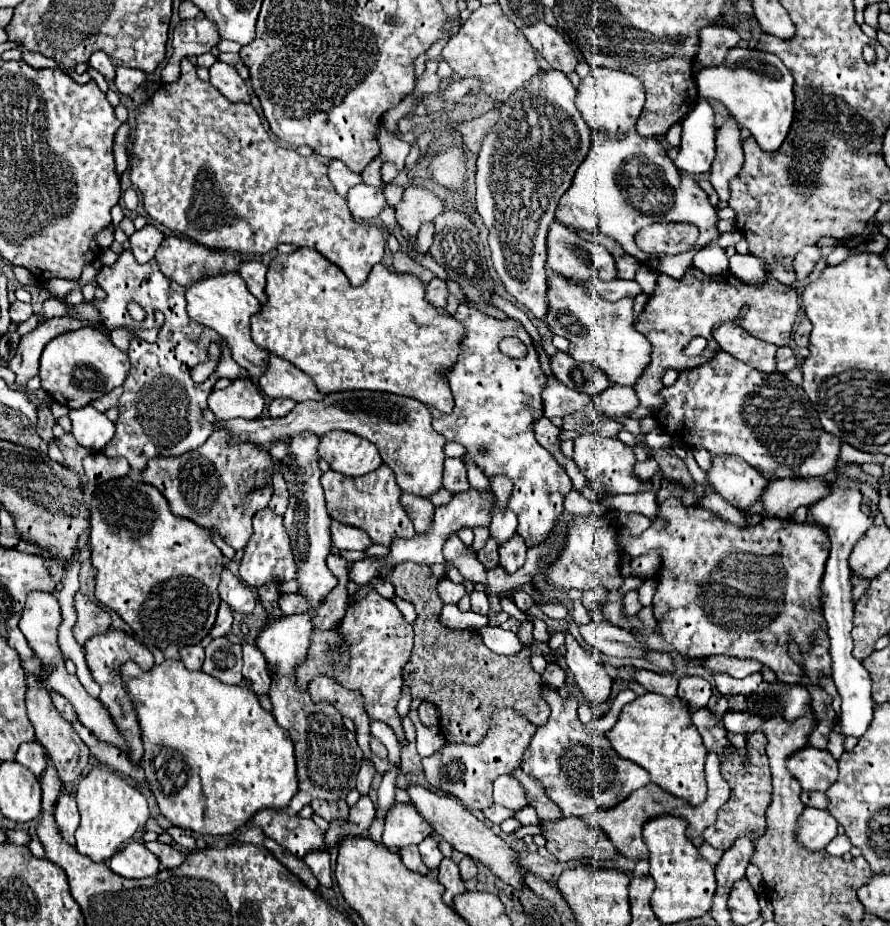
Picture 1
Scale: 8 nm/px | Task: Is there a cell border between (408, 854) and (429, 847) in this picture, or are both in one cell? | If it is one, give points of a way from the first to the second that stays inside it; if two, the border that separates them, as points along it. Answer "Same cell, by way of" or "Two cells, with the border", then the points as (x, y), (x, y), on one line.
Two cells, with the border (418, 846), (420, 855), (422, 856), (422, 859), (425, 861), (425, 864), (435, 872)

